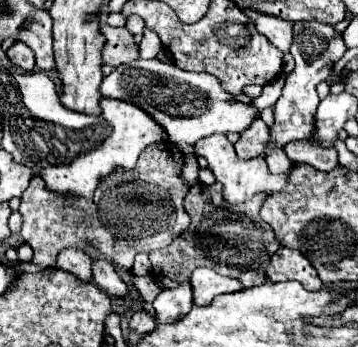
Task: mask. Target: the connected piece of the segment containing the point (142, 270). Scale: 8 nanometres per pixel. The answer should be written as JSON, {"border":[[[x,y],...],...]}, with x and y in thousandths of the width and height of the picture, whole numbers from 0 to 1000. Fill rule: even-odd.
{"border":[[[385,732],[374,749],[374,767],[369,767],[369,790],[374,795],[408,795],[419,784],[425,784],[425,767],[413,749],[413,732]]]}

